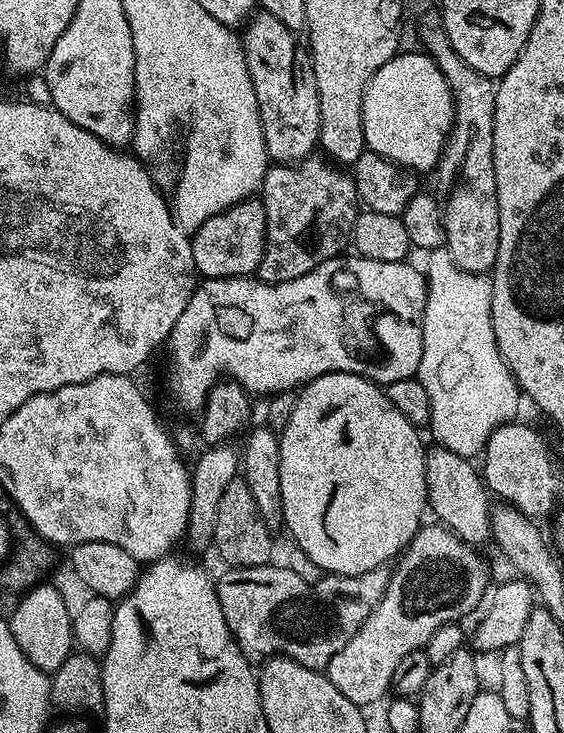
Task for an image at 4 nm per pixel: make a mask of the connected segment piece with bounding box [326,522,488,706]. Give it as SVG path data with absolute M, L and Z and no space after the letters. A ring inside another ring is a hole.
M439 522L425 523L416 533L407 548L399 557L398 563L391 569L388 577L386 592L378 602L378 606L366 618L364 625L334 654L329 662L326 675L350 702L361 706L372 704L384 695L389 695L394 670L398 662L406 658L406 654L419 652L427 644L430 634L447 624L463 621L463 616L468 616L480 604L484 591L488 588L488 568L476 557L477 549L464 540L459 540L452 531Z

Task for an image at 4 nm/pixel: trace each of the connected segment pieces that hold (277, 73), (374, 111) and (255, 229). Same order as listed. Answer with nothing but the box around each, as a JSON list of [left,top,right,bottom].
[[244,11,320,164],[362,54,450,170],[190,198,267,278]]

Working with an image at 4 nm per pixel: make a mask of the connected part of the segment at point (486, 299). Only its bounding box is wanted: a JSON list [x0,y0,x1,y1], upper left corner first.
[418,247,522,458]

